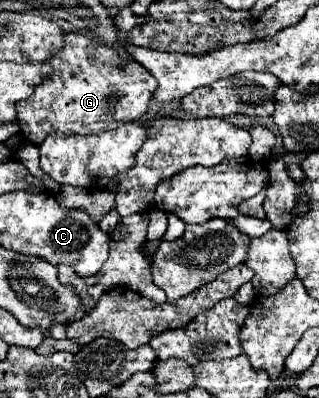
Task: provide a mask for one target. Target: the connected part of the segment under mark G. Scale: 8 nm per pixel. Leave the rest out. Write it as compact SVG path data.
M66 34L60 56L48 62L54 74L44 80L44 84L38 84L28 100L16 104L20 134L36 146L42 144L48 134L88 136L140 120L148 112L158 88L158 82L142 64L122 58L112 46L88 34Z

